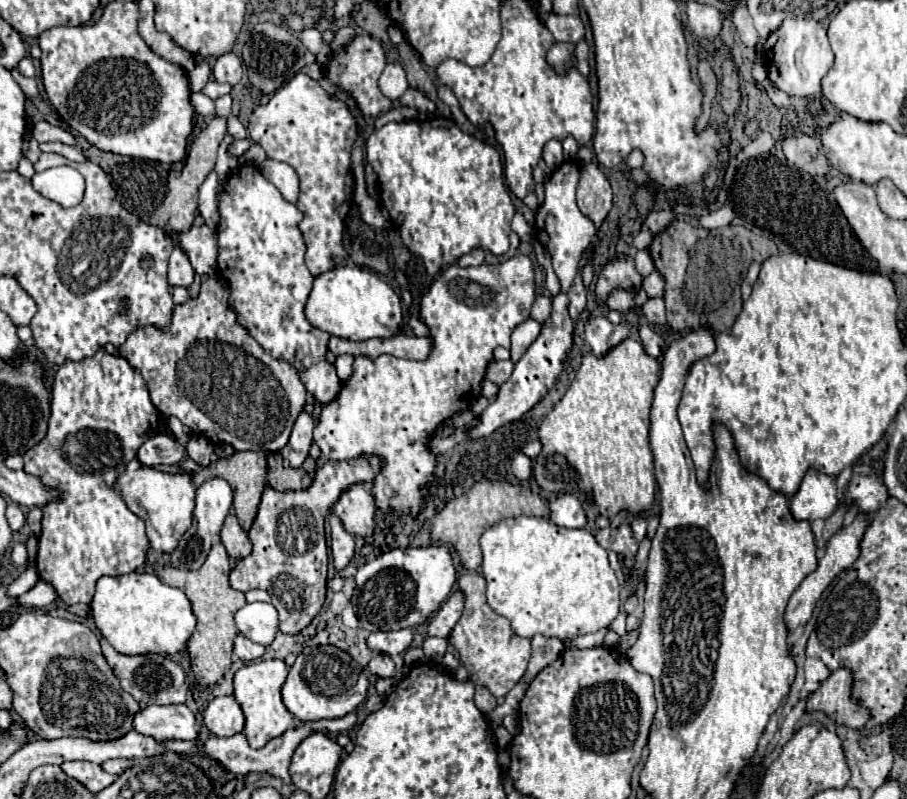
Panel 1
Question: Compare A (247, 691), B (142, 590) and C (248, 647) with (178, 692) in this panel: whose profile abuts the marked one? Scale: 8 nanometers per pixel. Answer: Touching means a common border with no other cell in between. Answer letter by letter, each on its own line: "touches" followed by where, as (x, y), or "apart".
A: apart
B: touches (134, 654)
C: apart

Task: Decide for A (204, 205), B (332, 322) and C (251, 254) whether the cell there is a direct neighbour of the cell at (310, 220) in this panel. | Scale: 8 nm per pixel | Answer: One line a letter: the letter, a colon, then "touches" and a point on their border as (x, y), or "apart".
A: apart
B: touches (330, 268)
C: touches (303, 240)

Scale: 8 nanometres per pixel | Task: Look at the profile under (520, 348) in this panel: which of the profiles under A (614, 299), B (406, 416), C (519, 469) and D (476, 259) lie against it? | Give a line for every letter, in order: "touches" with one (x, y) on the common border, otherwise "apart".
A: apart
B: touches (514, 330)
C: apart
D: apart

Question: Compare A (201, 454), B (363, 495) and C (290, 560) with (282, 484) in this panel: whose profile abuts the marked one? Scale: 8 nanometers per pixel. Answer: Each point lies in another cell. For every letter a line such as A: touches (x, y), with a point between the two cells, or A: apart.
A: apart
B: apart
C: touches (292, 490)

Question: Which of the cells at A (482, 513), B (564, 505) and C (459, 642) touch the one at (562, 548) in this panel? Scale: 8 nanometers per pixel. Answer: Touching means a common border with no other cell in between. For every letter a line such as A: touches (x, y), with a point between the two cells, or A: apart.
A: touches (497, 522)
B: touches (564, 526)
C: touches (510, 624)

